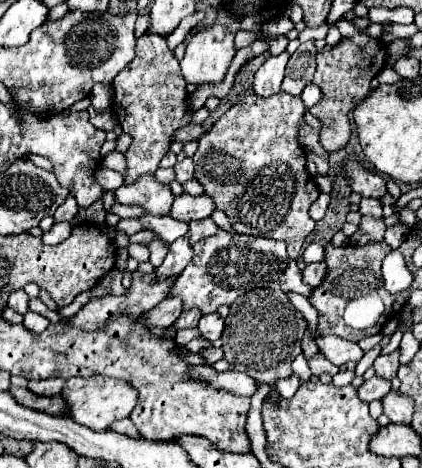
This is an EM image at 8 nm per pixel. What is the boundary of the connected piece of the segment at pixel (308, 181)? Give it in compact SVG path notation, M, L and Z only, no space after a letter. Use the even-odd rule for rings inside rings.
M278 92L268 98L260 98L256 94L246 96L238 104L234 104L212 126L208 134L200 138L198 152L194 154L196 164L194 178L202 182L206 194L216 200L218 210L222 210L230 218L234 230L238 234L284 240L288 246L288 256L292 260L300 258L304 240L316 226L316 222L308 216L308 208L320 194L314 178L306 170L306 154L298 144L298 126L302 124L304 110L306 106L302 98L286 92Z

